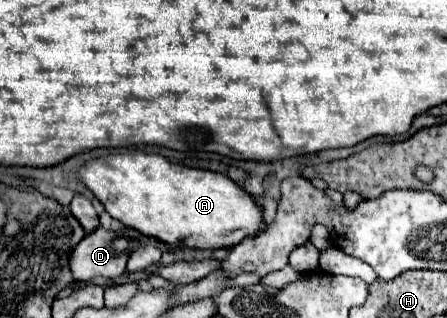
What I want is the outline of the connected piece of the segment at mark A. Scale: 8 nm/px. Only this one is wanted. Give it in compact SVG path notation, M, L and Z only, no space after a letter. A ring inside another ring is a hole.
M130 151L100 157L80 169L80 179L114 219L174 247L232 249L266 225L260 203L226 175L174 165L160 155Z

